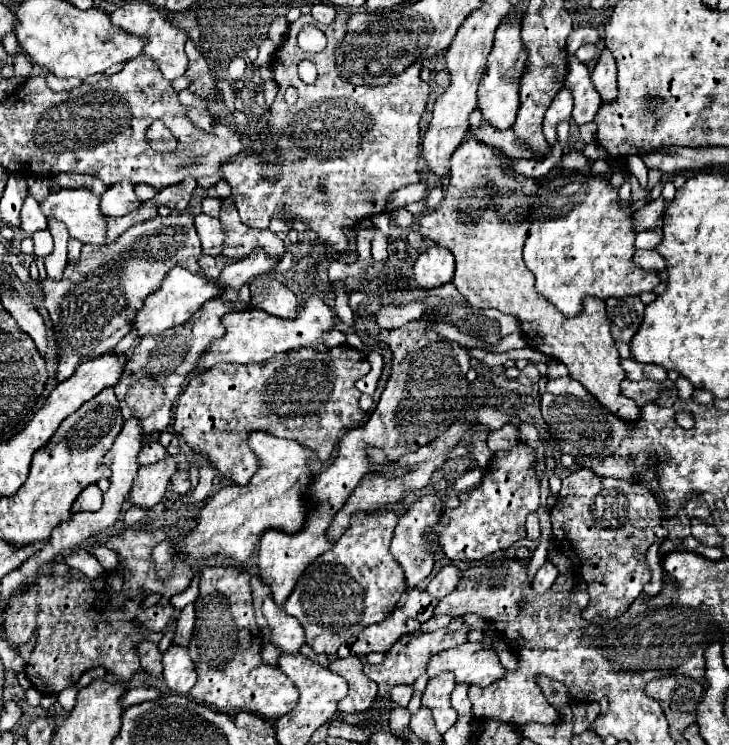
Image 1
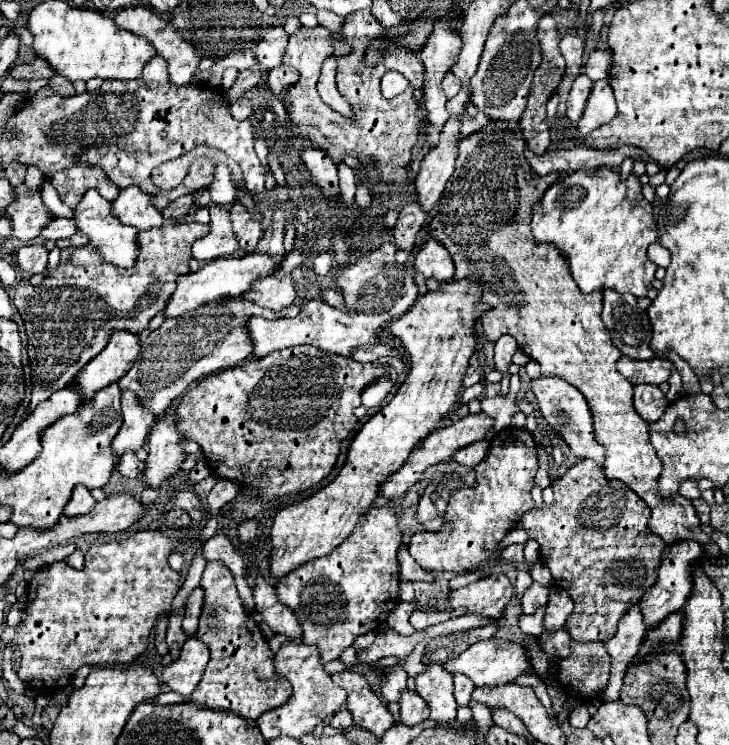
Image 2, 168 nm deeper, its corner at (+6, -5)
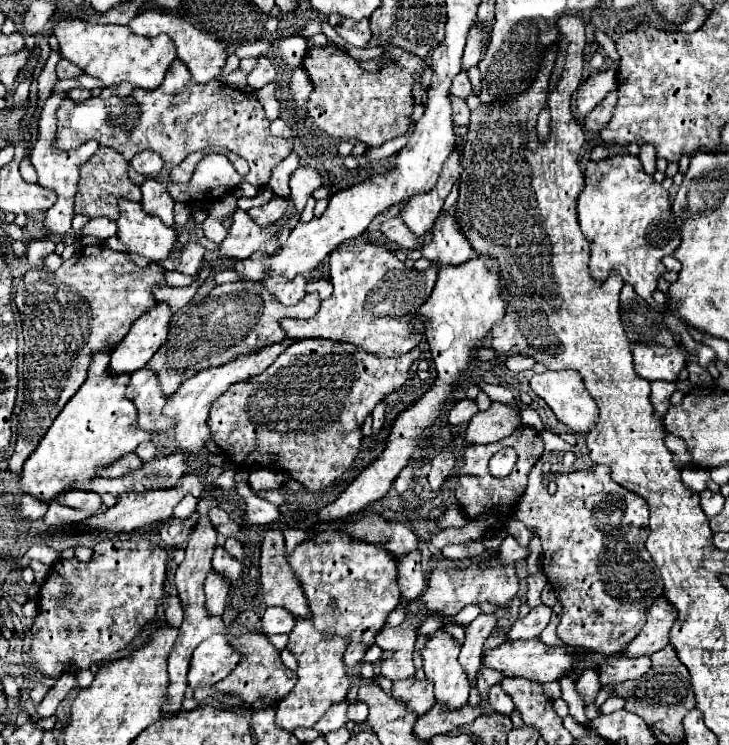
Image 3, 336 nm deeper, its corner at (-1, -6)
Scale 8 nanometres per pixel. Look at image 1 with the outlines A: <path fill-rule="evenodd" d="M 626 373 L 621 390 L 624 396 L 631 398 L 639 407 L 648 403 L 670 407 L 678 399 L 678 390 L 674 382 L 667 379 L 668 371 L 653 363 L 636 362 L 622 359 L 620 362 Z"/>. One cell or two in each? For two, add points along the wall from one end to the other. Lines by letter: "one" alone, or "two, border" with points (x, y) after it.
A: two, border (626, 379), (646, 379), (666, 379)

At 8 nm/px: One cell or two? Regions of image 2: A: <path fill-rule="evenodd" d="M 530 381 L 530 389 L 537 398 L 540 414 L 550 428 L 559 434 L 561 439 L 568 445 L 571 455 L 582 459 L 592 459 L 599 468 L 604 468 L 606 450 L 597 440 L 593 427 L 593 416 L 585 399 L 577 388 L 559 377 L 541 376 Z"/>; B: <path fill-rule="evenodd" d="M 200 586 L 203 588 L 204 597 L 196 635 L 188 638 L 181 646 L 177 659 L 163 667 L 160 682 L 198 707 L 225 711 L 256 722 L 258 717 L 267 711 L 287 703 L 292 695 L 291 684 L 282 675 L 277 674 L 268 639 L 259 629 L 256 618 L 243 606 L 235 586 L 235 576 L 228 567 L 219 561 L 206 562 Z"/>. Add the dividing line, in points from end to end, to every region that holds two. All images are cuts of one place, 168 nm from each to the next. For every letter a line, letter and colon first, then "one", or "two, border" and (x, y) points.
A: one
B: two, border (194, 636), (206, 647), (209, 657), (201, 678), (189, 698)

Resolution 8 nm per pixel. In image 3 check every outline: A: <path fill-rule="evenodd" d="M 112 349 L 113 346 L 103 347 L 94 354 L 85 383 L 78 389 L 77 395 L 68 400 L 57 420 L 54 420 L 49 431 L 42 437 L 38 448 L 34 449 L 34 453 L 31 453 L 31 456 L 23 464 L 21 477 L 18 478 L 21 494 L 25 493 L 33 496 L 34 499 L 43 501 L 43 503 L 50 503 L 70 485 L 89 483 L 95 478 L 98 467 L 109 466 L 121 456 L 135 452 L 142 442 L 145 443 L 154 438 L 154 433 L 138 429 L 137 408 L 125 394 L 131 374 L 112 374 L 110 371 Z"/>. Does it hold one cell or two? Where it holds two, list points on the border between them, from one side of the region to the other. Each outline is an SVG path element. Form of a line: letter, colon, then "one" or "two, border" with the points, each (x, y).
A: one

